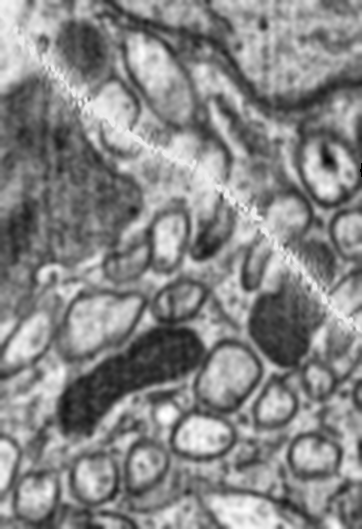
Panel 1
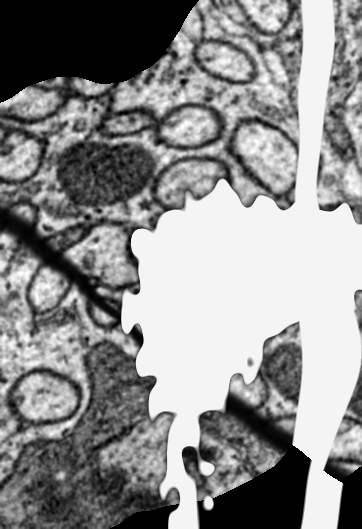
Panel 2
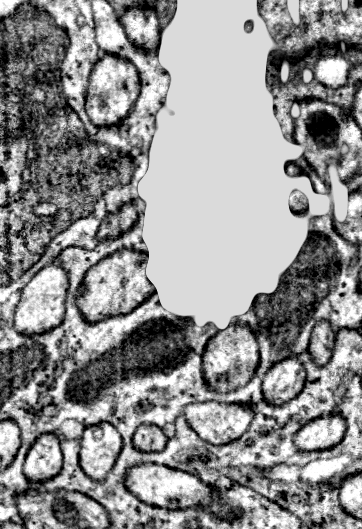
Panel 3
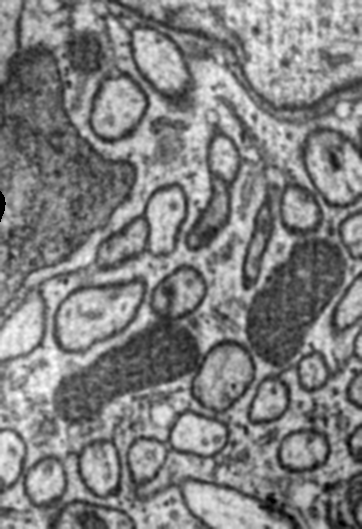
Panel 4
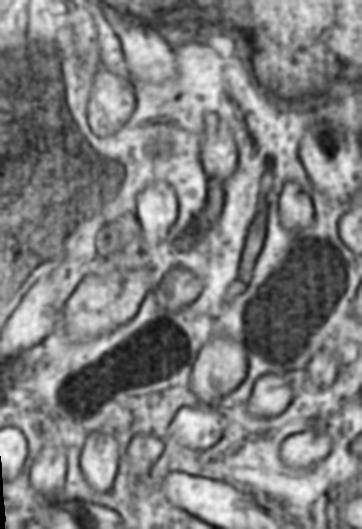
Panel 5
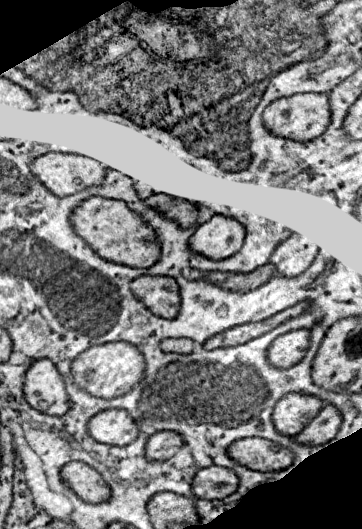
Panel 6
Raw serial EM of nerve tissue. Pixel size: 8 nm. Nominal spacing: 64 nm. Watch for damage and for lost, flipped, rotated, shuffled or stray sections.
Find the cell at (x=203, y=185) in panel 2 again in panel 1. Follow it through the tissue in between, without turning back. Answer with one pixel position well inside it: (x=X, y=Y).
(x=232, y=371)

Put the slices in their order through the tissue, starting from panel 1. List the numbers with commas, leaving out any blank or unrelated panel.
1, 4, 5, 6, 3, 2

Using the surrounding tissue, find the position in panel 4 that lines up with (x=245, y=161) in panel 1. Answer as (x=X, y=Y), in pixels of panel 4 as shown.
(x=257, y=163)

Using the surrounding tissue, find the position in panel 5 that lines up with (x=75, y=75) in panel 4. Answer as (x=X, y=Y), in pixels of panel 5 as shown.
(x=76, y=77)

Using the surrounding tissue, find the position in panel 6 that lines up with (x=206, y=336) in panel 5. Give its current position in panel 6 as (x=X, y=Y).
(x=126, y=343)

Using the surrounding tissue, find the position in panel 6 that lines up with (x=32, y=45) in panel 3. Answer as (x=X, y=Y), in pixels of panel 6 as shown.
(x=303, y=26)

